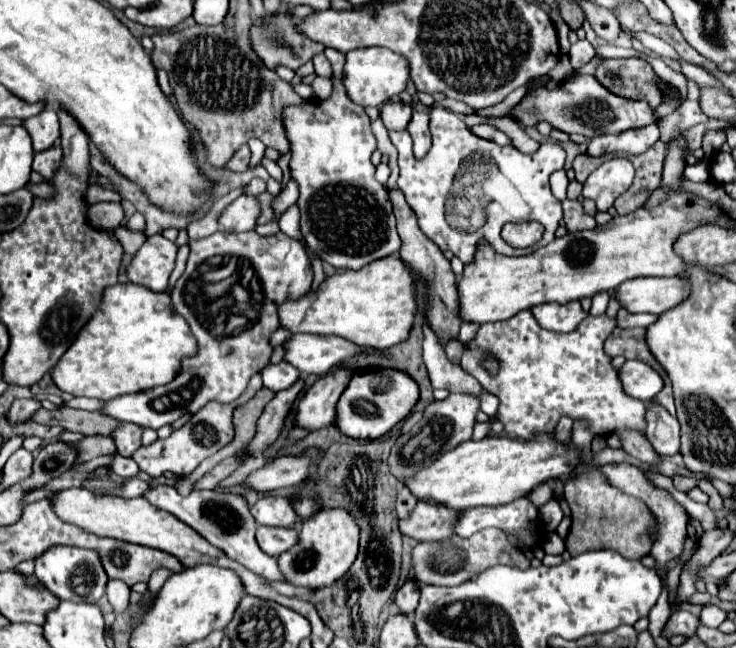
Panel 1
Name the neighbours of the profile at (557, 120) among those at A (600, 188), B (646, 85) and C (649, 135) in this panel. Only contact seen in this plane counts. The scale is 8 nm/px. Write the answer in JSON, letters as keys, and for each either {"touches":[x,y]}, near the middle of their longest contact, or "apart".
{"A":"apart","B":{"touches":[620,95]},"C":{"touches":[623,131]}}

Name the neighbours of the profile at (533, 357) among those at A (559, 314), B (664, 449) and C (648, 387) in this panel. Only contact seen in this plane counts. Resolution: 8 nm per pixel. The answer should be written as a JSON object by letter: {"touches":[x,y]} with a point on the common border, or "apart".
{"A":{"touches":[552,329]},"B":{"touches":[645,418]},"C":{"touches":[627,392]}}

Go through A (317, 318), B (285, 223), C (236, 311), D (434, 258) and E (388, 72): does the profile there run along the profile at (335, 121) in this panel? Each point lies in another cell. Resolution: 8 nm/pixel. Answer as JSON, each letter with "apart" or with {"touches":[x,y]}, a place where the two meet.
{"A":{"touches":[367,263]},"B":{"touches":[298,221]},"C":{"touches":[305,246]},"D":{"touches":[395,221]},"E":{"touches":[345,86]}}

